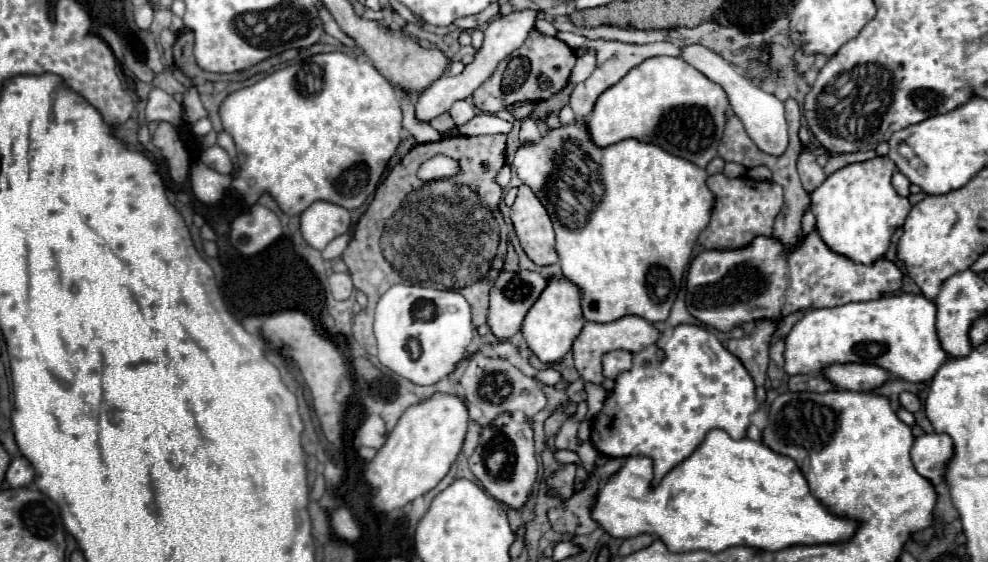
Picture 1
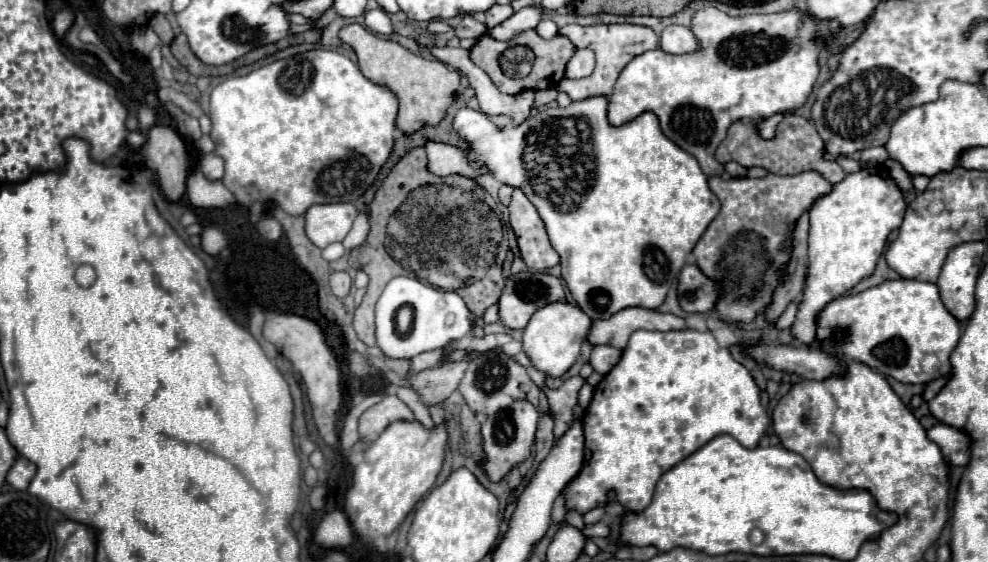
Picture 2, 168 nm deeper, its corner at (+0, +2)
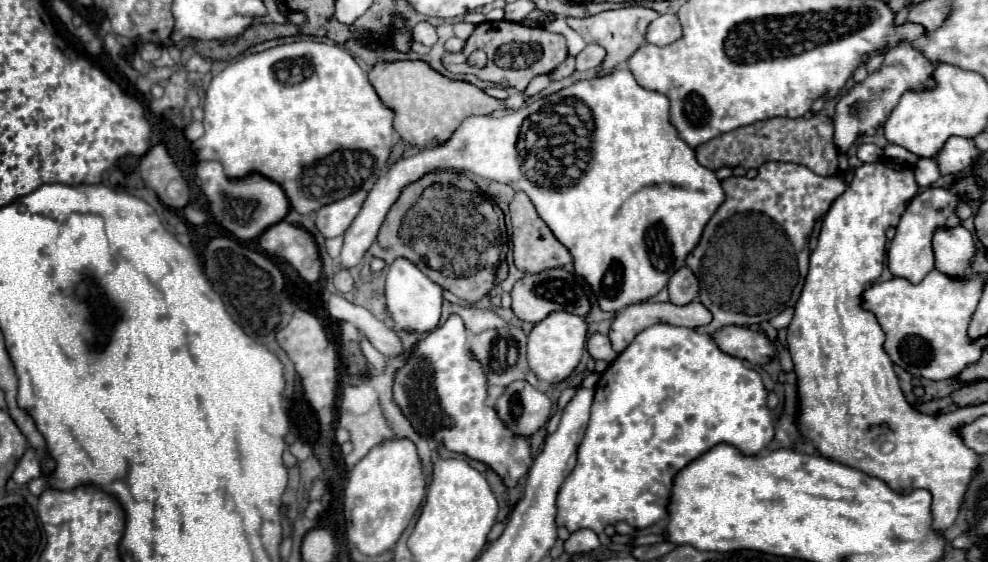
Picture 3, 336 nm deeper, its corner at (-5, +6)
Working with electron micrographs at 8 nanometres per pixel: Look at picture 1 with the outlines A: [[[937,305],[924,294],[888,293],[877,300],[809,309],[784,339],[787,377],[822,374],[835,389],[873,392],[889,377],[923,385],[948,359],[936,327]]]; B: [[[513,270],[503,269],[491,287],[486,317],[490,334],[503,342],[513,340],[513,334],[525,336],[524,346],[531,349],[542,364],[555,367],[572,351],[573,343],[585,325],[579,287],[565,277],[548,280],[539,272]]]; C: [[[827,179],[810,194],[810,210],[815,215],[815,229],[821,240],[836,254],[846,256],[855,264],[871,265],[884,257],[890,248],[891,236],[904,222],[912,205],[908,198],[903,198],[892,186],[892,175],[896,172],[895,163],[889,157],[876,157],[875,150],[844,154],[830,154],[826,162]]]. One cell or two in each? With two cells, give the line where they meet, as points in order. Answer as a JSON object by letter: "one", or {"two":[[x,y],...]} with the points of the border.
{"A":{"two":[[820,373],[831,363],[853,361],[873,363],[890,376]]},"B":{"two":[[549,280],[541,294],[524,315],[519,328],[520,333]]},"C":{"two":[[875,157],[862,162],[851,163],[828,175]]}}

